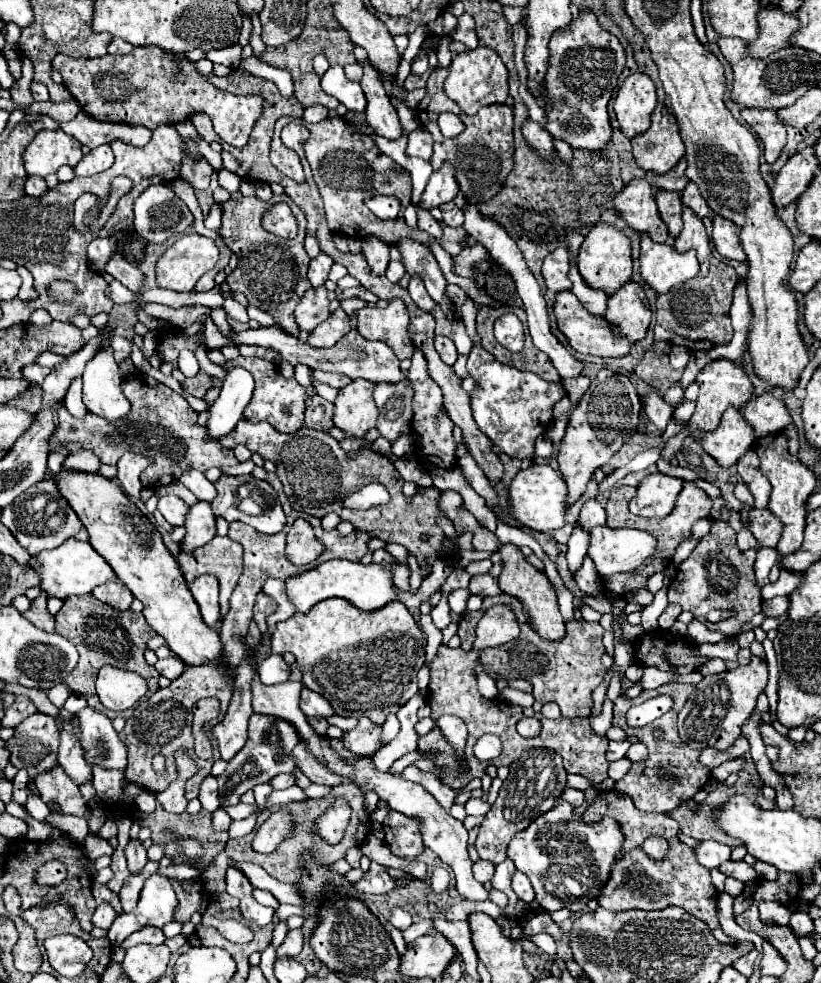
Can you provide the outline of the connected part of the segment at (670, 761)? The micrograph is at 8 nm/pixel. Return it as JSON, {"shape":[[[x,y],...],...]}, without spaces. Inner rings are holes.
{"shape":[[[672,682],[672,684],[664,684],[656,690],[644,690],[638,698],[616,698],[614,700],[614,726],[620,726],[626,734],[632,734],[638,738],[638,742],[642,742],[646,748],[648,748],[648,758],[644,762],[634,762],[630,766],[630,770],[626,773],[626,776],[614,786],[618,792],[624,792],[628,796],[632,796],[634,804],[638,810],[646,810],[646,812],[670,812],[674,810],[682,800],[690,800],[708,780],[710,780],[710,770],[706,770],[700,762],[698,762],[698,754],[696,750],[688,748],[680,736],[678,736],[678,730],[676,730],[676,716],[678,712],[682,710],[688,694],[692,692],[692,684],[680,684],[680,682]],[[654,692],[666,692],[674,698],[674,706],[670,708],[670,712],[666,712],[664,716],[656,718],[652,724],[644,726],[644,728],[626,728],[626,712],[628,708],[644,702],[646,698],[652,698]],[[654,728],[662,728],[664,730],[664,738],[662,740],[654,740],[652,732]],[[662,774],[670,774],[676,778],[676,782],[662,782],[660,776]]]}

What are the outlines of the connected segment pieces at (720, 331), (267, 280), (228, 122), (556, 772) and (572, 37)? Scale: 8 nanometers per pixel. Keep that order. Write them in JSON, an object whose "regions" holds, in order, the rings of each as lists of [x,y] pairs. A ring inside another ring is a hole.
{"regions":[[[[690,210],[682,212],[682,220],[684,220],[684,228],[682,234],[674,240],[674,248],[678,248],[678,252],[686,252],[694,248],[700,262],[700,272],[690,282],[676,284],[674,290],[658,296],[654,340],[666,340],[672,346],[684,346],[690,352],[700,352],[700,350],[708,352],[710,348],[728,344],[732,340],[730,306],[732,306],[732,296],[738,278],[732,266],[714,258],[702,220],[694,218]]],[[[234,192],[230,200],[220,204],[220,208],[222,226],[218,232],[224,244],[238,256],[238,266],[226,276],[226,284],[232,290],[242,292],[252,306],[266,310],[288,334],[298,336],[300,330],[294,322],[294,306],[298,304],[300,294],[310,288],[310,282],[306,278],[310,258],[304,250],[304,230],[300,228],[294,240],[284,240],[266,232],[260,224],[262,214],[266,210],[266,202],[256,196],[246,198],[240,192]]],[[[154,44],[138,46],[126,56],[106,54],[94,60],[76,60],[58,54],[52,64],[62,74],[64,86],[78,100],[80,108],[96,120],[136,124],[154,130],[158,122],[178,124],[188,120],[192,112],[204,112],[214,122],[216,134],[236,148],[242,148],[248,142],[264,106],[264,98],[260,94],[236,96],[224,92],[210,84],[206,76],[200,76],[194,70],[194,64],[182,54],[166,54]]],[[[532,748],[526,750],[518,762],[510,764],[510,774],[504,780],[496,802],[492,804],[490,812],[486,814],[484,822],[480,824],[480,832],[476,838],[476,850],[482,860],[492,862],[494,866],[506,860],[506,846],[510,844],[510,838],[524,830],[534,818],[554,808],[554,804],[560,800],[562,790],[566,788],[566,770],[562,766],[562,758],[548,748]]],[[[582,12],[578,18],[572,20],[572,24],[566,30],[560,30],[554,34],[550,42],[550,66],[546,72],[546,90],[548,96],[552,98],[552,106],[546,106],[546,130],[564,142],[568,142],[574,148],[588,148],[588,150],[602,150],[612,136],[610,128],[610,116],[608,116],[608,102],[612,98],[612,92],[616,88],[616,80],[626,64],[624,48],[620,46],[618,38],[602,30],[596,22],[596,16],[592,12]]]]}

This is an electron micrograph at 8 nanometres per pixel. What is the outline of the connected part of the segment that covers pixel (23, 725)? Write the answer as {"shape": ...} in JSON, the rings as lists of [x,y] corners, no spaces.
{"shape":[[[36,712],[28,716],[24,722],[20,722],[14,728],[14,736],[6,740],[6,750],[10,752],[9,762],[17,769],[27,770],[29,787],[37,793],[39,792],[35,785],[36,776],[58,766],[58,744],[60,734],[56,722],[52,716],[42,712]]]}

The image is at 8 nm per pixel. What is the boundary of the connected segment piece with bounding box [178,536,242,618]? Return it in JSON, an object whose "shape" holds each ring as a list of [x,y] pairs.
{"shape":[[[214,536],[206,546],[178,556],[178,566],[186,582],[200,574],[214,574],[220,580],[220,618],[228,614],[230,594],[242,572],[242,548],[228,536]]]}

